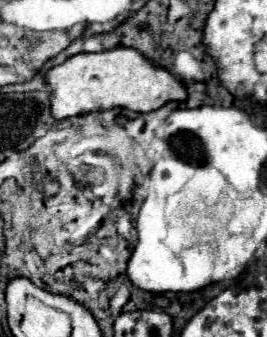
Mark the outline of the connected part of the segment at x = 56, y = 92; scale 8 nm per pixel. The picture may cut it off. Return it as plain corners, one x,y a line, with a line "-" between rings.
113,48
95,54
77,54
65,60
61,66
51,68
47,74
51,86
51,112
57,120
87,114
93,110
129,108
133,112
151,112
165,102
187,100
187,88
167,68
157,66
145,54
135,48

